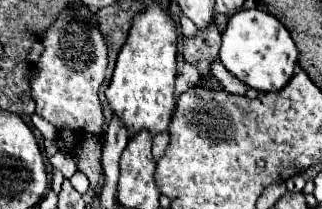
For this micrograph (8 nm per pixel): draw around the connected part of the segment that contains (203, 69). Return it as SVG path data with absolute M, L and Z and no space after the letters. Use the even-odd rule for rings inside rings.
M210 22L204 30L196 30L194 36L184 36L184 58L194 62L200 70L200 76L206 76L210 62L218 56L220 50L220 30L216 22Z

